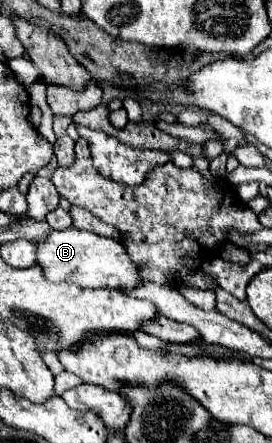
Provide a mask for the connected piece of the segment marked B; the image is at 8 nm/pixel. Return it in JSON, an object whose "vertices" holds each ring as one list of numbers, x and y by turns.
{"vertices":[[68,227,62,231,50,231,44,239,36,241,36,265,42,267,42,273,48,281,54,283,74,283,80,287,110,287,110,289,132,289,142,283,136,273,136,265,130,261,124,245,112,237,100,237,90,231,80,231,76,227]]}

